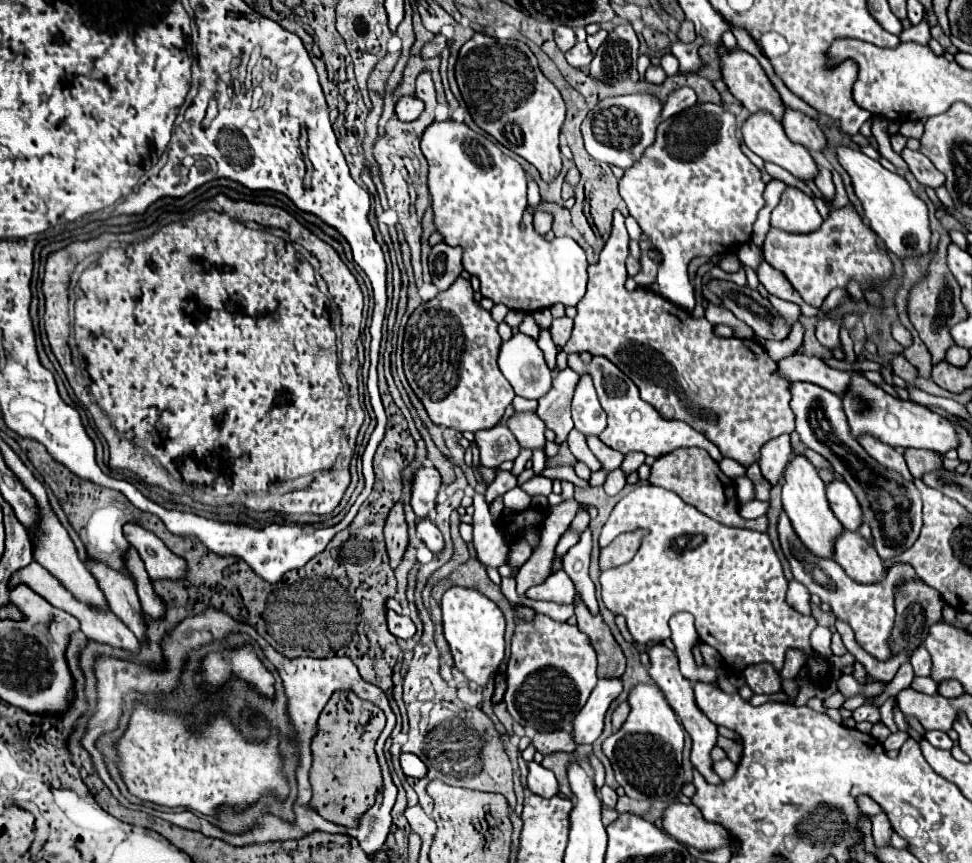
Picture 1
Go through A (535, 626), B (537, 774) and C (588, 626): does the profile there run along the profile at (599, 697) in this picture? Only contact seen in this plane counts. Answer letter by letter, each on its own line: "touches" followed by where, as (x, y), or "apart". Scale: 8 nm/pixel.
A: touches (582, 706)
B: apart
C: touches (609, 678)

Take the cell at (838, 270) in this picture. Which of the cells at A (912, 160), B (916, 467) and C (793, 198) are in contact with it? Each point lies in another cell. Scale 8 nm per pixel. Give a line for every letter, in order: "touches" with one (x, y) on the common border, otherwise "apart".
A: apart
B: apart
C: touches (796, 233)

